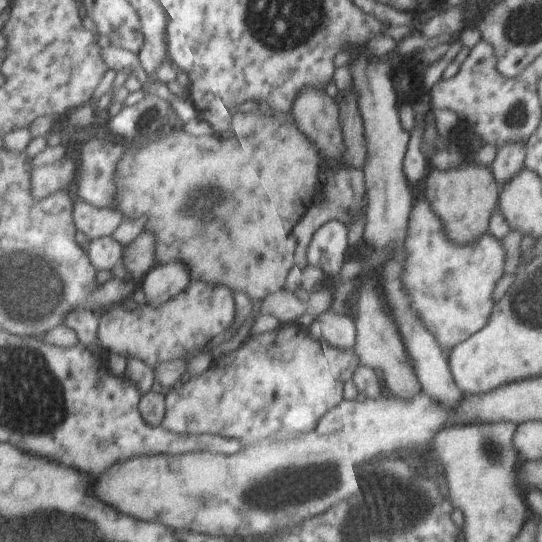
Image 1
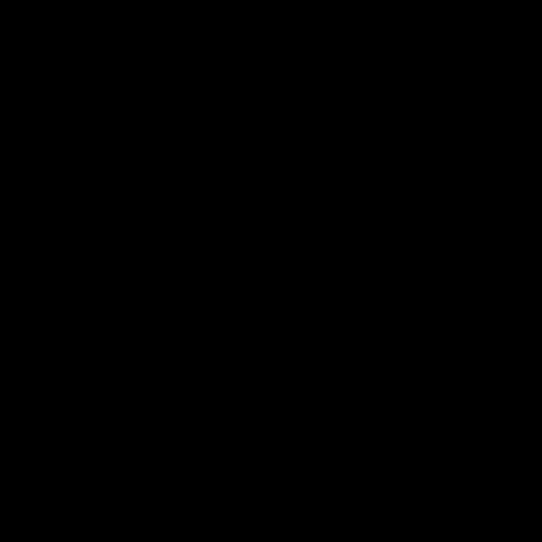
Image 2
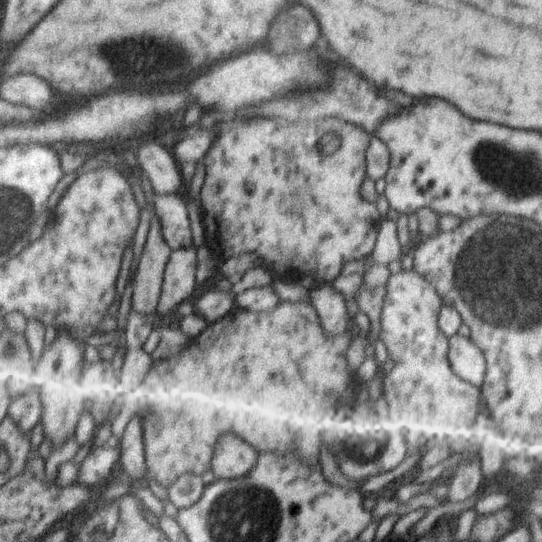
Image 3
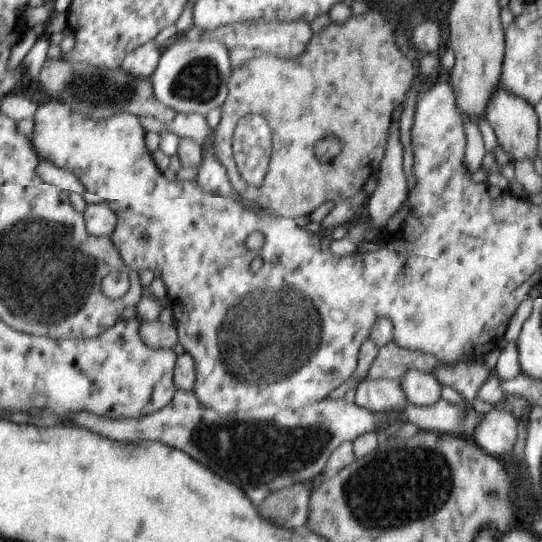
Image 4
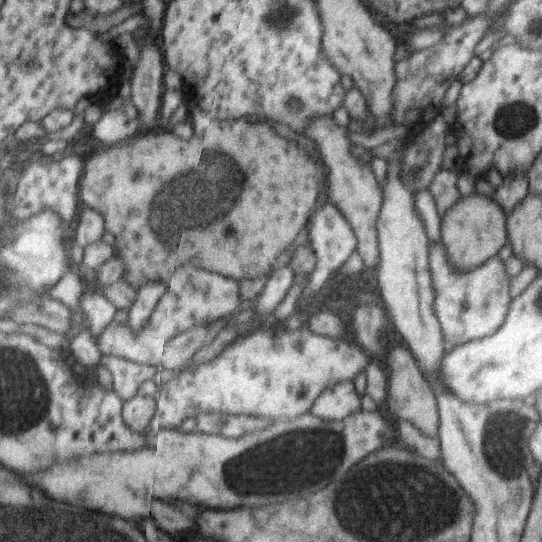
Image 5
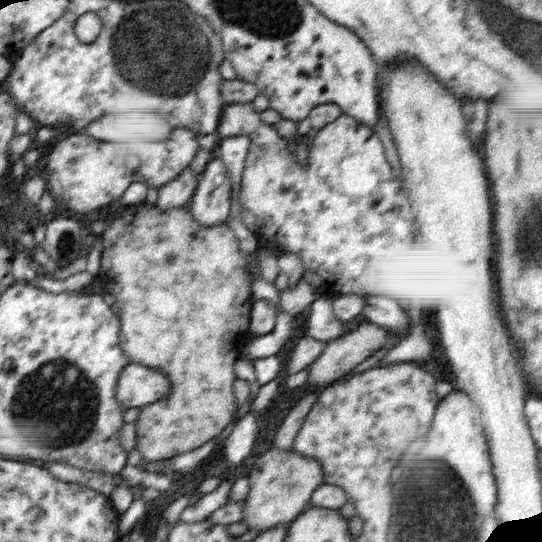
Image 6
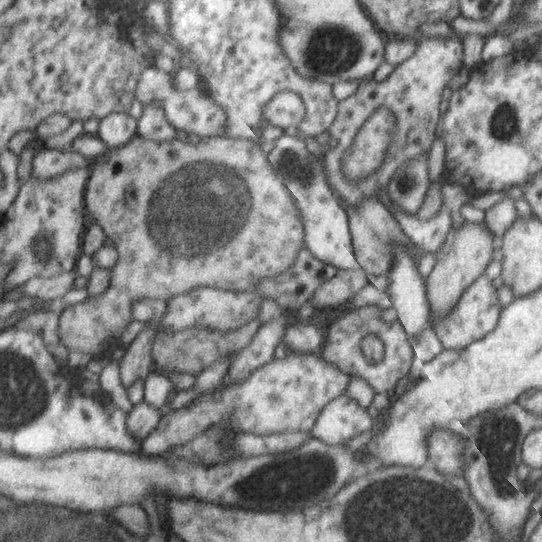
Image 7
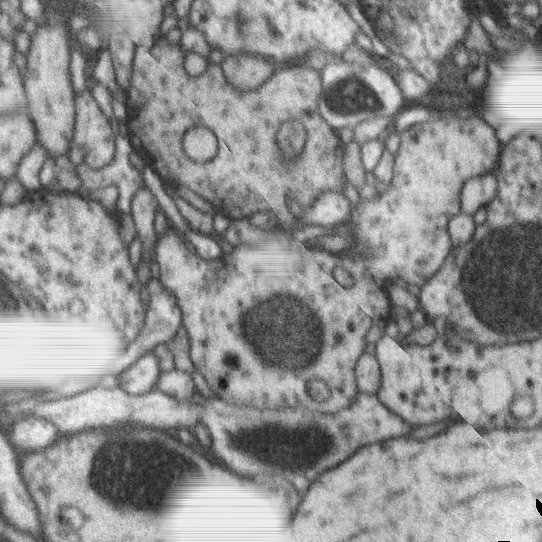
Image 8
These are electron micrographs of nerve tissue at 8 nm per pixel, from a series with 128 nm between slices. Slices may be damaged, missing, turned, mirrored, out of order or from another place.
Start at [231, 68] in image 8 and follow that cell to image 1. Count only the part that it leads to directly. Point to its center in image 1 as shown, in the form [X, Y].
[317, 116]

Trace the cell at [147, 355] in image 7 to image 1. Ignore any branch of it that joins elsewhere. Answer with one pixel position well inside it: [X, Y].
[162, 283]

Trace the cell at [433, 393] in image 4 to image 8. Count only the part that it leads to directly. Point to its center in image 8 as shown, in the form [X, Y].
[142, 377]

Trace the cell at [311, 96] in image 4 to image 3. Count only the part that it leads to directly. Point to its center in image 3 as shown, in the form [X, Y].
[239, 382]

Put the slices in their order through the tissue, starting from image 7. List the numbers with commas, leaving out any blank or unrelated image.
7, 5, 1, 6, 3, 8, 4

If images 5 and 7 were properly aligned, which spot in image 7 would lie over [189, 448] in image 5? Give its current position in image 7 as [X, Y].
[193, 465]

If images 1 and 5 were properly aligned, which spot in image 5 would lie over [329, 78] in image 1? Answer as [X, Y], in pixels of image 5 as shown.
[336, 80]

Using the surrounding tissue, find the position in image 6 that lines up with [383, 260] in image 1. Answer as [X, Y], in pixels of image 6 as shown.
[324, 375]

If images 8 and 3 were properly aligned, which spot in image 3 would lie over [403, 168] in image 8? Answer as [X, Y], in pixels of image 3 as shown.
[390, 384]

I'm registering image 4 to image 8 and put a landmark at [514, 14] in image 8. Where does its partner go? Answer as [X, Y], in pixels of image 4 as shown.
[22, 5]

